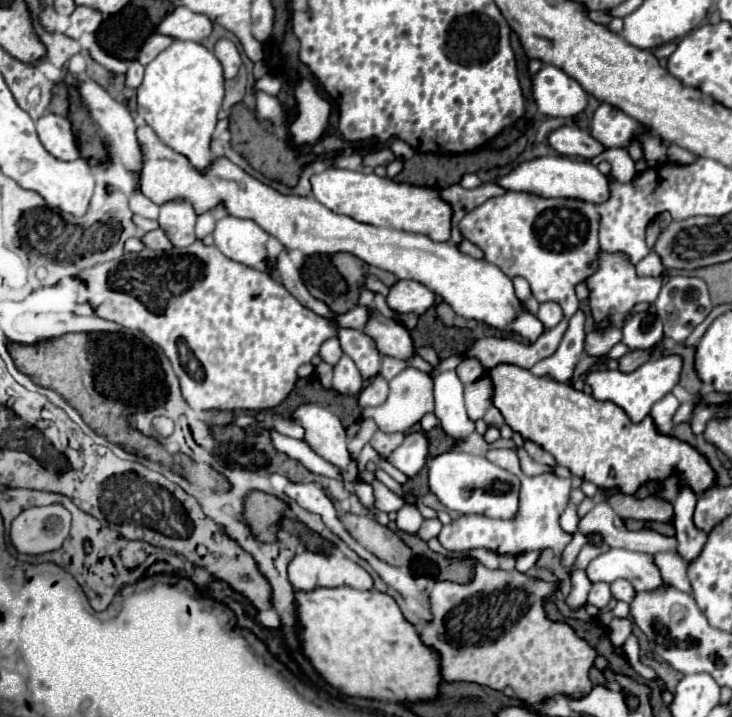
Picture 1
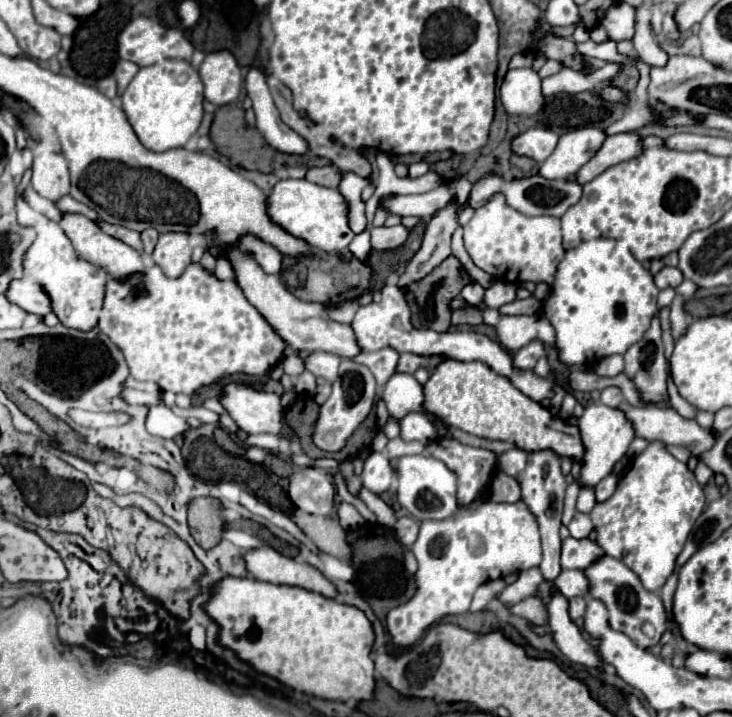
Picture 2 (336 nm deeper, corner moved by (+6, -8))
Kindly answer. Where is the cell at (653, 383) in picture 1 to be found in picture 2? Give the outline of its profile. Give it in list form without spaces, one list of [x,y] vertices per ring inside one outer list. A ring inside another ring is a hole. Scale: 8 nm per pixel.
[[[592,403],[584,409],[584,415],[578,419],[578,429],[580,429],[584,449],[586,449],[578,483],[582,487],[594,487],[608,473],[612,473],[612,467],[616,465],[616,461],[620,461],[626,455],[628,445],[636,437],[636,431],[634,431],[632,421],[626,417],[626,413],[622,409],[608,407],[602,403]]]

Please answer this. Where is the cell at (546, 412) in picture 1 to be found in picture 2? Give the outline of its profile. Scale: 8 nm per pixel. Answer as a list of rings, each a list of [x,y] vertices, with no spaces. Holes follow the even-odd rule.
[[[446,359],[432,369],[432,375],[424,385],[424,411],[440,417],[450,427],[486,439],[508,441],[528,453],[550,449],[558,457],[568,457],[578,463],[584,459],[584,445],[580,441],[576,417],[562,419],[560,415],[552,415],[548,407],[526,397],[506,377],[494,373],[480,361],[462,363]]]

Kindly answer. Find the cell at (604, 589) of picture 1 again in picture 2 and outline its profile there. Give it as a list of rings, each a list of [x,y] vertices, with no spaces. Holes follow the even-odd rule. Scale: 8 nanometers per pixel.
[[[584,597],[570,599],[570,617],[576,621],[576,619],[584,617],[584,613],[586,613],[586,599]]]

